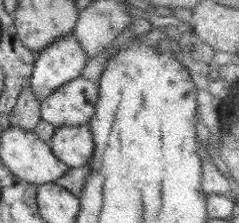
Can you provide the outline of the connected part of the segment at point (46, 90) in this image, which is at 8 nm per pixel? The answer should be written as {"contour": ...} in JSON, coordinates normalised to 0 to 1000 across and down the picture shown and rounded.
{"contour":[[[276,157],[167,229],[130,345],[130,404],[176,457],[264,386],[343,336],[368,260],[318,166]]]}

